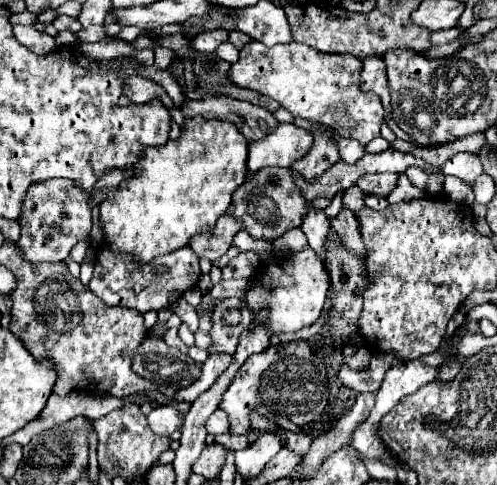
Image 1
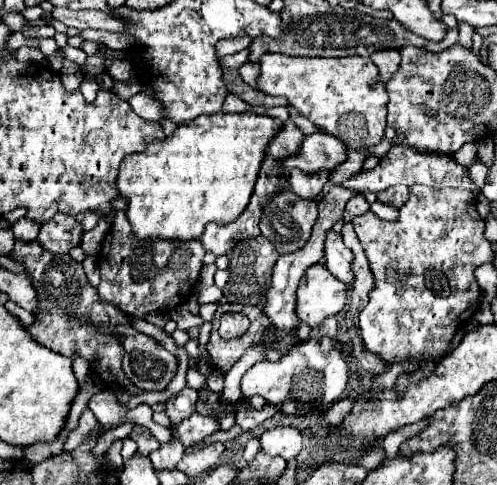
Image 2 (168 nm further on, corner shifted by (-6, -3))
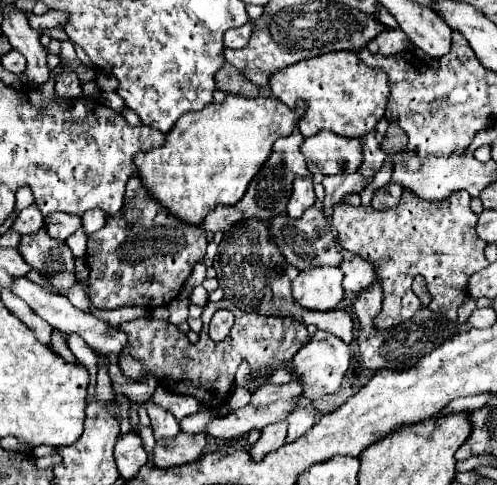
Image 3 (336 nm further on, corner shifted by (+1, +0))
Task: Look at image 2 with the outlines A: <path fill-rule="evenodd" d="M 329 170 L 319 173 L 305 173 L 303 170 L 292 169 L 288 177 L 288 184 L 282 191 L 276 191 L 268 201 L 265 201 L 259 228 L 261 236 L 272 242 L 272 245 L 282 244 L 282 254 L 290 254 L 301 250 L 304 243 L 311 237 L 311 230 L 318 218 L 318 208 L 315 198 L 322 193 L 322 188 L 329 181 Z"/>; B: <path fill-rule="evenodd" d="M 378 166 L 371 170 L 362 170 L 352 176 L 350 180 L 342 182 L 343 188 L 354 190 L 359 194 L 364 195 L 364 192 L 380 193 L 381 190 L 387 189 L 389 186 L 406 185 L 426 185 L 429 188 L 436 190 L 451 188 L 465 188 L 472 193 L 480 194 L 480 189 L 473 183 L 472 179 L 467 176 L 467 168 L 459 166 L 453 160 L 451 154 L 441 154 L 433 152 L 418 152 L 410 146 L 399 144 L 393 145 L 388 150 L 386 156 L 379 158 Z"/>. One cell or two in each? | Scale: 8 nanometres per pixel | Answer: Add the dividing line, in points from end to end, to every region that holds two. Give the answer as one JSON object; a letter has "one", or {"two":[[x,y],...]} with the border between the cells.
{"A":{"two":[[288,183],[299,197],[309,200],[314,199]]},"B":"one"}

